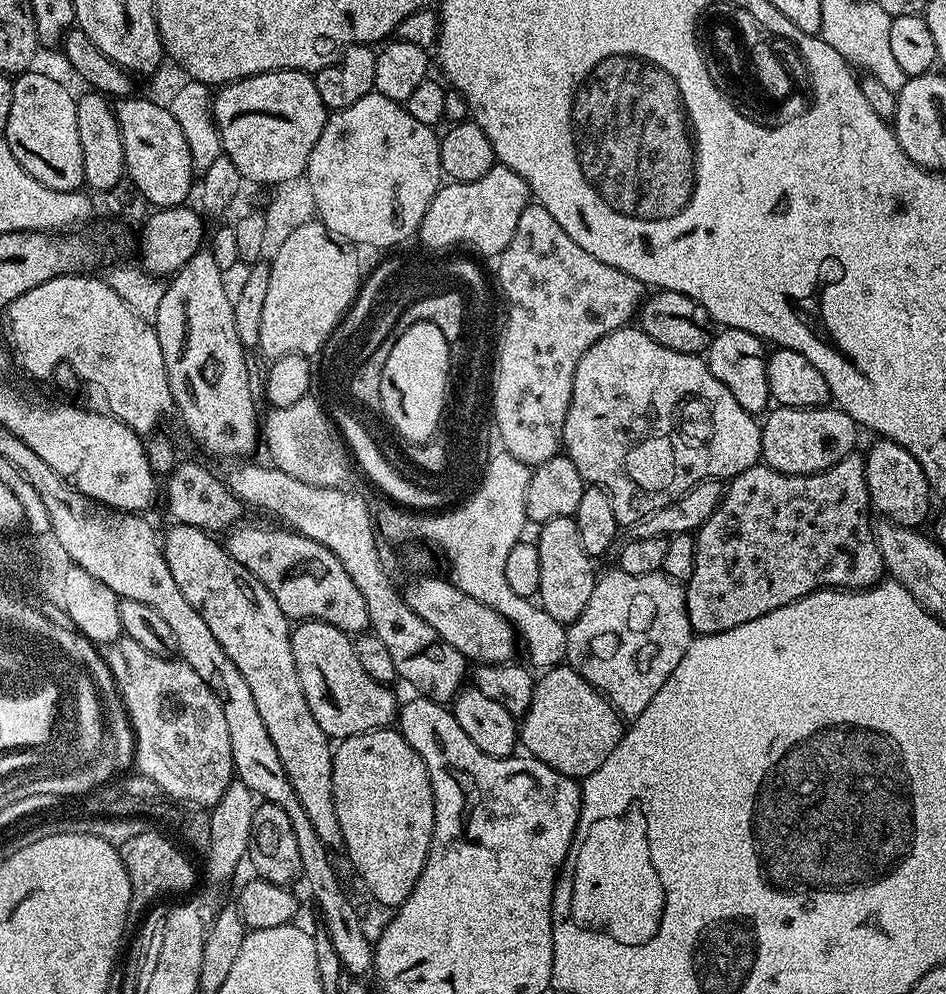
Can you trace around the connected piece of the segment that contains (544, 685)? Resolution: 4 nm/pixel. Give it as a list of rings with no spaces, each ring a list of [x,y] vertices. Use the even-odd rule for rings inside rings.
[[[570,667],[550,668],[541,676],[544,677],[536,680],[528,711],[518,724],[518,740],[523,751],[564,776],[583,778],[594,774],[624,735],[620,713]]]

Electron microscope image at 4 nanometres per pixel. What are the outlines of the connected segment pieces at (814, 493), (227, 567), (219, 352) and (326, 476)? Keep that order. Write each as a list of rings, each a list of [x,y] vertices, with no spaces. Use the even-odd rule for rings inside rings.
[[[860,454],[842,458],[834,466],[809,476],[782,474],[769,468],[763,462],[755,464],[750,470],[742,470],[742,474],[733,476],[727,481],[724,497],[721,498],[719,506],[714,510],[714,514],[710,514],[707,522],[701,528],[696,529],[694,539],[696,542],[694,570],[686,581],[684,597],[686,598],[686,610],[693,633],[701,636],[718,634],[722,630],[734,630],[734,626],[742,626],[742,622],[754,622],[754,618],[762,618],[762,614],[770,614],[770,610],[778,610],[790,602],[809,596],[812,592],[871,588],[881,583],[886,576],[884,559],[878,550],[878,542],[876,541],[874,509],[866,486],[866,466],[864,465],[864,457]]]
[[[173,523],[171,527],[168,533],[163,533],[162,547],[170,574],[174,574],[178,590],[182,590],[182,598],[202,614],[202,622],[210,626],[210,634],[218,638],[218,646],[226,650],[226,658],[230,658],[230,662],[238,666],[238,674],[246,678],[246,686],[250,686],[250,694],[254,694],[258,705],[258,714],[262,714],[266,734],[270,734],[270,742],[274,742],[274,750],[278,750],[278,758],[282,758],[290,786],[294,786],[294,794],[298,794],[298,802],[302,802],[302,810],[306,810],[318,838],[329,846],[343,845],[342,826],[338,826],[332,793],[334,748],[322,726],[314,722],[314,714],[310,714],[304,697],[292,653],[288,617],[278,610],[278,602],[274,602],[266,586],[262,586],[246,566],[239,564],[227,547],[216,541],[219,539],[215,535],[189,524]]]
[[[201,250],[190,258],[190,262],[175,272],[167,281],[162,303],[154,327],[158,342],[162,346],[162,358],[168,371],[175,411],[180,411],[188,432],[212,456],[248,458],[258,444],[258,418],[256,422],[256,400],[252,397],[252,380],[248,377],[246,350],[234,330],[233,297],[224,289],[225,273],[214,262],[211,251]]]
[[[315,395],[304,396],[294,402],[294,406],[272,408],[269,413],[265,422],[264,419],[262,422],[262,440],[263,443],[264,440],[268,443],[271,463],[275,467],[314,486],[339,488],[345,483],[343,480],[348,476],[348,468],[344,465],[345,453],[336,449],[336,444],[332,441],[333,423],[325,405]]]

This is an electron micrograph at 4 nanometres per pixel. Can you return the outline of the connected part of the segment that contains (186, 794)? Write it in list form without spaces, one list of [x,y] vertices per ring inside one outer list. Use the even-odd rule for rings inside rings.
[[[113,640],[107,649],[106,659],[132,723],[132,735],[136,738],[134,764],[137,769],[140,767],[139,775],[158,779],[161,790],[173,794],[173,801],[200,810],[211,809],[234,779],[230,730],[226,726],[226,717],[222,715],[220,699],[210,690],[210,686],[206,686],[206,682],[202,682],[202,678],[198,678],[198,674],[194,674],[185,660],[150,654],[150,650],[142,650],[142,646],[133,640]]]

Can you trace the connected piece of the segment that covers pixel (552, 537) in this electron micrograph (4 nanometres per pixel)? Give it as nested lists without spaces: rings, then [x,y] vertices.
[[[571,516],[554,518],[539,525],[540,537],[534,543],[538,550],[538,562],[542,562],[542,582],[538,593],[541,608],[556,618],[558,622],[570,625],[586,610],[586,602],[590,602],[590,594],[594,594],[594,586],[598,572],[592,569],[593,557],[582,550],[582,538],[578,538],[578,526]]]

